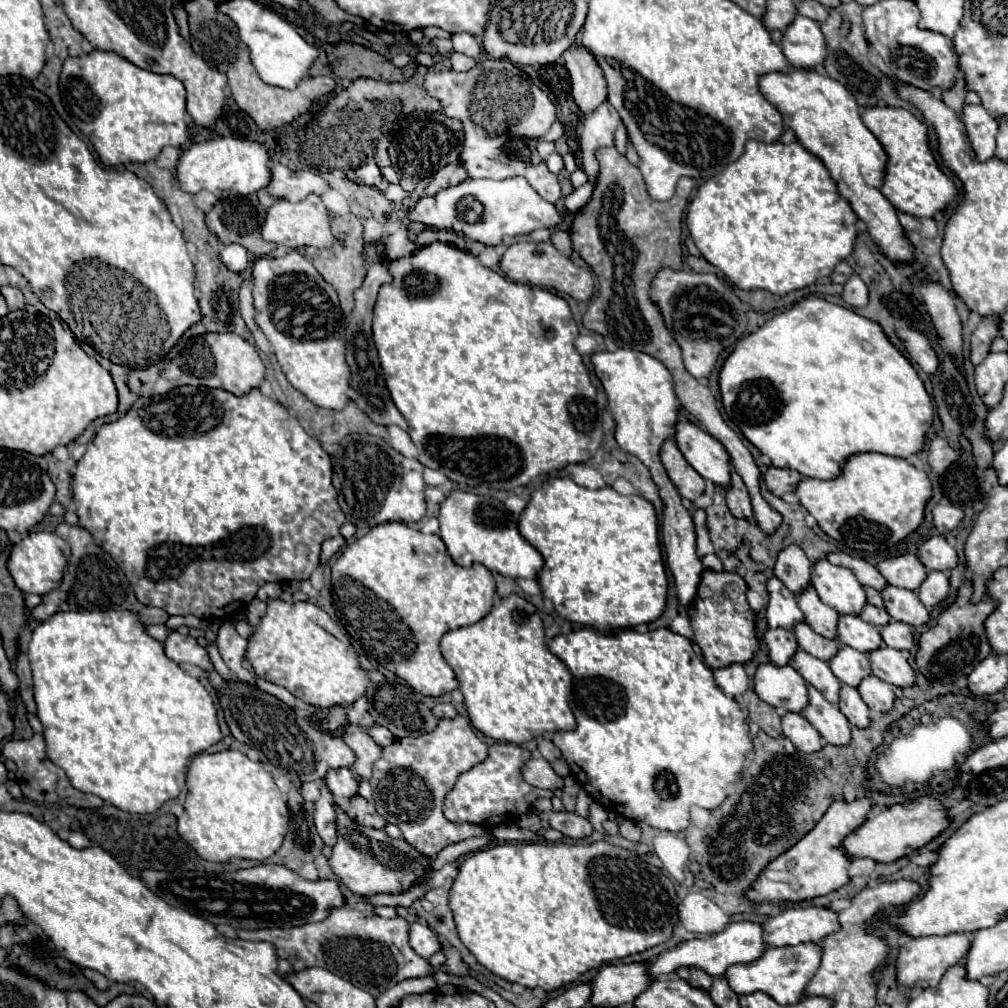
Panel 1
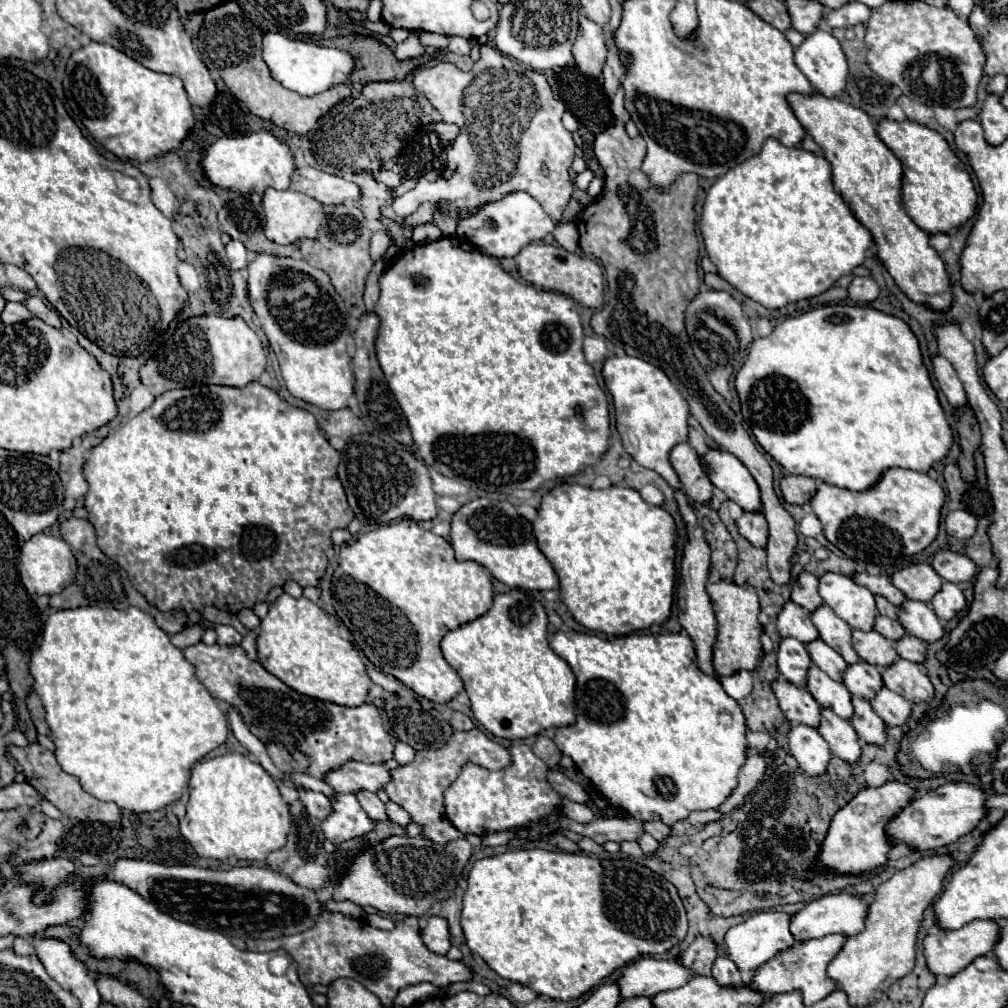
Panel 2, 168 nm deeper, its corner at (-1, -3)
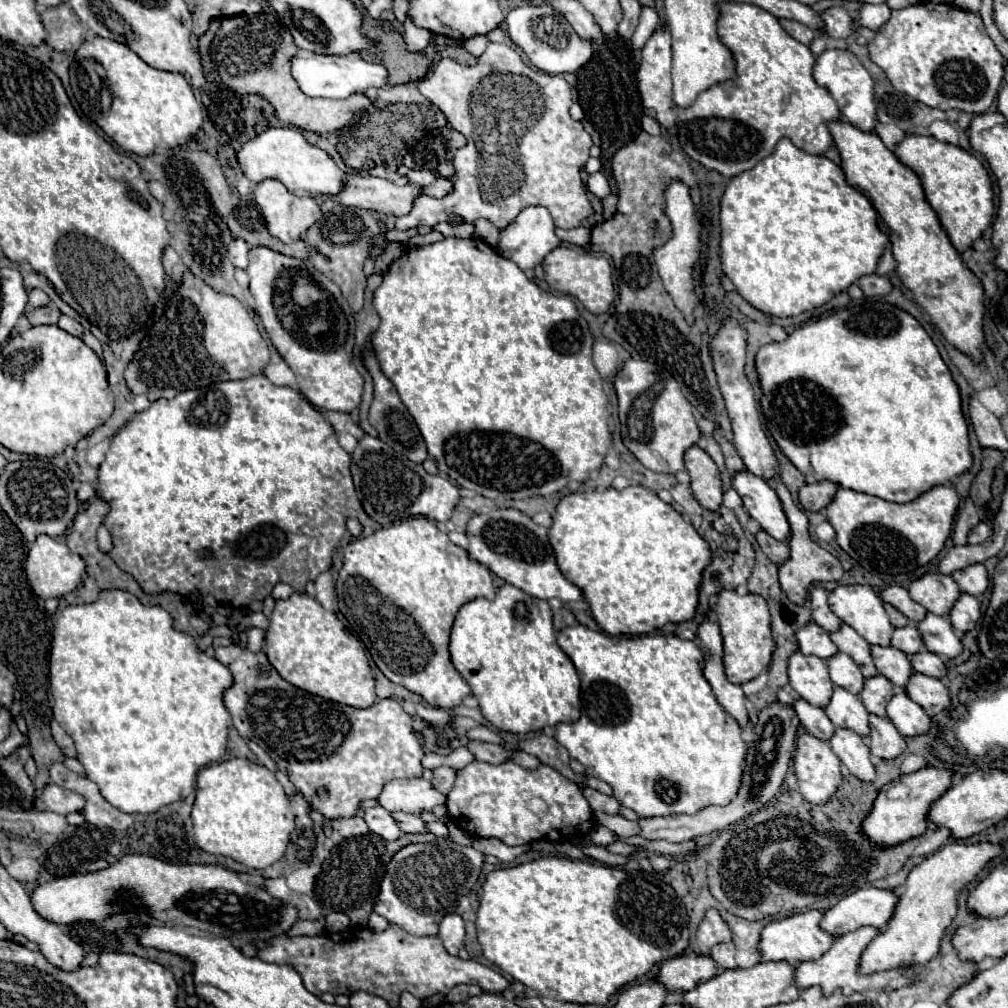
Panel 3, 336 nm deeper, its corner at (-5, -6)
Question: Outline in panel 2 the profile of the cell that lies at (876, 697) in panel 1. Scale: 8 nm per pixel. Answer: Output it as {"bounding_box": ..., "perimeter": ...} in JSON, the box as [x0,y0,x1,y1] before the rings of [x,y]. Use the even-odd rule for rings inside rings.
{"bounding_box":[870,688,912,726],"perimeter":[[[882,688],[870,704],[886,726],[904,726],[912,714],[912,702],[888,688]]]}

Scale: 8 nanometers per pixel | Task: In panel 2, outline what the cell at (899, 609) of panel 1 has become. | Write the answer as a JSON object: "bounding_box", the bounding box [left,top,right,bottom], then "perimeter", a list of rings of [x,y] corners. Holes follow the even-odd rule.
{"bounding_box":[898,600,944,642],"perimeter":[[[906,600],[898,608],[898,618],[908,634],[924,640],[924,642],[936,642],[944,636],[944,628],[940,624],[940,618],[932,612],[930,604]]]}

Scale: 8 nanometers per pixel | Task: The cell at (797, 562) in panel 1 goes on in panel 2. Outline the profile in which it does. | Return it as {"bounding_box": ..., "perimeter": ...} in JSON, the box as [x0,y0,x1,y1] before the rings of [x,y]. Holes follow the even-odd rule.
{"bounding_box":[792,572,822,612],"perimeter":[[[802,572],[798,576],[798,584],[794,584],[792,588],[792,602],[800,604],[808,612],[814,612],[816,608],[820,608],[822,598],[818,594],[818,578],[814,574]]]}

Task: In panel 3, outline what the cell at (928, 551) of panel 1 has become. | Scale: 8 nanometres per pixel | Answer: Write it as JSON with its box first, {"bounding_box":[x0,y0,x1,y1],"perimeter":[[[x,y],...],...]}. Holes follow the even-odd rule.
{"bounding_box":[952,563,988,595],"perimeter":[[[974,563],[968,565],[966,569],[954,571],[952,579],[958,583],[962,593],[970,593],[970,595],[982,595],[988,587],[988,573],[982,563]]]}

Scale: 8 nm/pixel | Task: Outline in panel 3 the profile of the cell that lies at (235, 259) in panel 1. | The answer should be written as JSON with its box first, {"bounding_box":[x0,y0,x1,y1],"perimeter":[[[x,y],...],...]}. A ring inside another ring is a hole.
{"bounding_box":[228,239,248,269],"perimeter":[[[234,239],[230,245],[228,245],[228,257],[232,261],[234,267],[240,267],[240,269],[246,269],[248,267],[248,245],[244,239]]]}

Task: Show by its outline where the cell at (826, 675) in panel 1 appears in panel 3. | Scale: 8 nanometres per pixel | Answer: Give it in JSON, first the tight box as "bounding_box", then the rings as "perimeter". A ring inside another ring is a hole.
{"bounding_box":[824,687,870,737],"perimeter":[[[834,687],[834,693],[832,693],[828,705],[824,707],[824,711],[836,727],[848,727],[862,737],[866,737],[870,731],[868,711],[860,703],[860,697],[852,695],[850,691],[846,691],[842,687]]]}

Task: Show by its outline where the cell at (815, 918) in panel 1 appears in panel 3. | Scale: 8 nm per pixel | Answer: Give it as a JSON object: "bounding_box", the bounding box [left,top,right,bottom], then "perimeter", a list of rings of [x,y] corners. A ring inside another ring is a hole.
{"bounding_box":[820,889,896,935],"perimeter":[[[858,889],[824,911],[820,927],[830,935],[844,935],[860,927],[884,927],[892,917],[896,893],[890,889]]]}

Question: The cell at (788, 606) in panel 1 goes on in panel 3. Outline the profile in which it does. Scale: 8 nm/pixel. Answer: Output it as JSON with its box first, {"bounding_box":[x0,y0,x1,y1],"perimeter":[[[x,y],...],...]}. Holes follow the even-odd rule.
{"bounding_box":[796,621,838,659],"perimeter":[[[808,621],[796,631],[796,641],[798,641],[798,651],[804,655],[816,655],[820,659],[832,657],[838,647],[830,641],[828,631],[818,627],[814,621]]]}

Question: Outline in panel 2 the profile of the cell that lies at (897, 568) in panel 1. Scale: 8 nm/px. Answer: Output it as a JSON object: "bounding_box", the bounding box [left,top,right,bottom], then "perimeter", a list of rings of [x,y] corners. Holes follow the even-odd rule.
{"bounding_box":[892,564,942,602],"perimeter":[[[912,564],[894,572],[892,584],[902,590],[910,600],[930,602],[936,592],[942,588],[942,578],[930,564]]]}

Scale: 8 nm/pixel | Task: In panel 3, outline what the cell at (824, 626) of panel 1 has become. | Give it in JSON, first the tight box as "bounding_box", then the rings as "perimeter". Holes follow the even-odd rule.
{"bounding_box":[830,623,876,677],"perimeter":[[[842,623],[838,631],[830,633],[830,639],[834,641],[834,645],[842,653],[846,653],[848,657],[852,657],[858,663],[858,667],[860,667],[860,671],[862,671],[864,677],[876,675],[876,667],[874,667],[872,657],[870,657],[870,645],[868,645],[868,641],[864,637],[860,637],[850,625]]]}

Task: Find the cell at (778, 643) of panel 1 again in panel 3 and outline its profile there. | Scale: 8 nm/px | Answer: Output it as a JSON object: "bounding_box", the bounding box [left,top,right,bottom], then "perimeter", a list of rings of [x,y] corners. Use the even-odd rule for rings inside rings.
{"bounding_box":[788,651,832,707],"perimeter":[[[794,651],[788,659],[788,677],[790,687],[808,703],[824,707],[828,695],[832,695],[832,681],[828,677],[826,661],[814,655],[802,655]]]}

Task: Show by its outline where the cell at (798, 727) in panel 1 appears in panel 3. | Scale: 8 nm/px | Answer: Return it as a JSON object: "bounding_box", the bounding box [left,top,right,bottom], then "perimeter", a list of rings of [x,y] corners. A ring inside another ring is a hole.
{"bounding_box":[794,733,842,805],"perimeter":[[[802,733],[796,741],[794,773],[802,797],[816,805],[826,803],[842,785],[840,759],[826,741],[808,733]]]}

